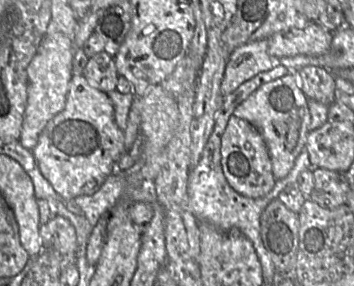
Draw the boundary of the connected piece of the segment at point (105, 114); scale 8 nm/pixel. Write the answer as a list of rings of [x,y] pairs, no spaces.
[[[73,73],[64,110],[56,115],[46,125],[46,127],[39,136],[36,146],[31,150],[31,153],[33,154],[42,175],[48,180],[48,182],[52,185],[54,190],[60,195],[63,200],[69,201],[78,196],[94,194],[101,187],[105,179],[115,173],[117,163],[124,150],[124,144],[125,133],[122,129],[118,127],[115,121],[114,105],[108,94],[92,86],[83,75]]]

